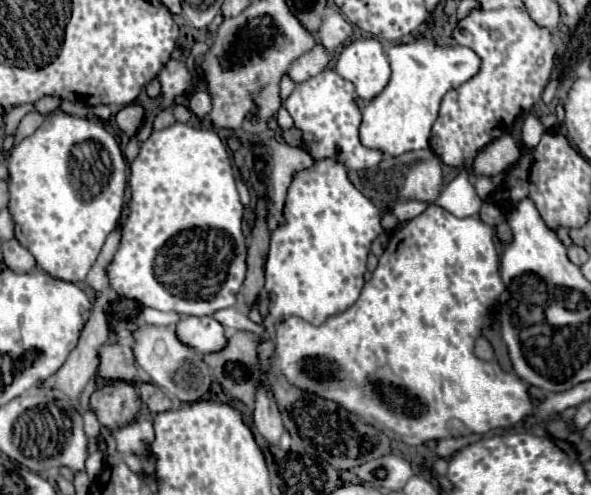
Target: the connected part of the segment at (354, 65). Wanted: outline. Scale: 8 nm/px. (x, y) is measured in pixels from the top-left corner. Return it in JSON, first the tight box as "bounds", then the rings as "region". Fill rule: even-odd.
{"bounds":[336,38,390,102],"region":[[[376,38],[354,40],[348,44],[338,56],[336,72],[354,84],[356,94],[364,102],[376,98],[390,80],[390,64]]]}

